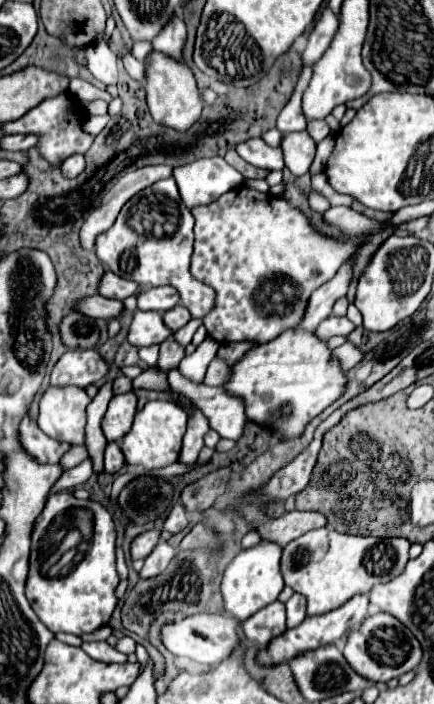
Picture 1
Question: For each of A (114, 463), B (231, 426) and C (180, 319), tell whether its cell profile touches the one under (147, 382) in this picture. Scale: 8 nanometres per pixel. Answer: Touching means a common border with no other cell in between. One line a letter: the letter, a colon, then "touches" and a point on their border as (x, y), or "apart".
A: apart
B: touches (168, 380)
C: apart

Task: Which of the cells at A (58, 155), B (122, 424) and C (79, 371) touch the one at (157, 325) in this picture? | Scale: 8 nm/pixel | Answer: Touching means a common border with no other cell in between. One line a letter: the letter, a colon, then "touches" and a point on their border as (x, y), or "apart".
A: apart
B: apart
C: apart

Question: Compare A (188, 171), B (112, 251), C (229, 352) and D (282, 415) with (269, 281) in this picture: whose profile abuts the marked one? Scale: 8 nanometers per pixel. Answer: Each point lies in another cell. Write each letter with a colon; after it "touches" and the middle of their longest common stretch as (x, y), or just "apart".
A: touches (207, 203)
B: touches (190, 264)
C: touches (239, 341)
D: touches (278, 336)

